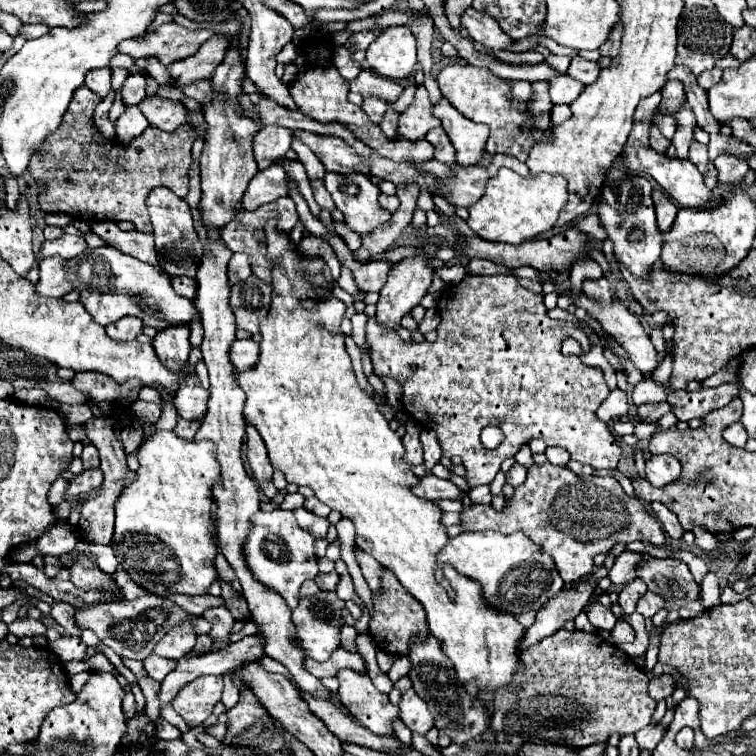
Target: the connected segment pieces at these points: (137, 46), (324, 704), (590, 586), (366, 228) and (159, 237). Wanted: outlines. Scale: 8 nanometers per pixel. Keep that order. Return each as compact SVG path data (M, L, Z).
M167 23L143 37L123 41L119 45L119 53L127 53L133 59L157 57L163 65L171 65L183 57L193 55L211 35L213 29L189 31L177 23Z
M299 691L303 695L303 701L307 701L309 709L331 729L331 733L335 733L335 737L339 737L341 741L349 741L349 743L359 743L359 745L367 745L375 751L387 751L391 755L395 755L395 751L399 751L401 741L397 737L377 737L375 733L371 733L369 729L357 725L349 715L345 715L339 707L335 707L329 699L321 699L315 697L307 691Z
M593 567L587 579L579 579L573 589L563 589L555 597L551 597L551 601L547 601L547 605L543 605L543 609L537 611L535 623L529 629L525 629L523 641L519 643L519 653L539 643L541 637L549 637L551 633L555 633L559 627L563 627L565 621L575 619L581 613L583 605L589 602L597 583L605 575L605 567Z
M325 173L323 181L337 209L345 215L345 225L359 237L373 233L375 227L391 219L391 213L379 209L379 187L365 175Z
M157 187L151 191L151 195L147 199L147 207L151 211L155 249L159 255L159 263L163 263L163 269L173 277L177 277L177 275L195 277L203 245L201 245L201 241L193 229L191 211L189 211L187 202L177 197L173 191L169 191L165 187Z

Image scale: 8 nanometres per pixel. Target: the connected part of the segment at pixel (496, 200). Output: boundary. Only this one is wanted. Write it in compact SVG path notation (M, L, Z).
M499 169L495 177L487 181L483 197L471 205L467 225L485 241L521 243L553 229L561 207L567 203L567 181L559 175L541 173L537 177L521 177L511 169Z

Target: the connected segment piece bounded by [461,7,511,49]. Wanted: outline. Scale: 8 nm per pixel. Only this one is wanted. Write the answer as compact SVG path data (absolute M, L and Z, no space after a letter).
M467 7L461 13L461 27L465 27L469 31L469 37L473 37L473 41L491 47L491 49L507 49L511 45L511 37L507 37L499 25L495 23L493 17L489 17L487 13L481 13L473 7Z

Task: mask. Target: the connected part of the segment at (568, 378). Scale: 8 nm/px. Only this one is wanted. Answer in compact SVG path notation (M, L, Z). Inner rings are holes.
M467 275L461 283L457 285L449 285L445 287L445 291L441 293L441 299L439 299L439 305L437 305L437 311L439 311L439 317L441 317L441 323L437 327L437 341L429 343L429 341L423 341L423 343L403 343L399 339L399 335L393 331L387 331L383 329L375 317L369 317L369 323L367 323L367 343L371 345L371 361L373 361L373 369L375 369L375 375L389 375L393 377L395 381L399 381L403 385L403 407L407 409L407 413L411 413L417 421L421 423L429 423L431 427L435 427L435 433L437 433L437 439L439 439L439 445L443 449L443 455L445 457L453 457L453 455L459 455L463 459L463 467L465 467L465 479L469 483L469 487L477 487L477 485L485 485L485 483L491 483L497 475L497 471L501 469L501 463L507 459L507 457L513 457L521 445L529 443L533 437L539 437L543 439L547 445L561 445L565 447L569 453L571 453L571 459L575 461L581 461L581 463L587 463L591 465L593 469L615 469L617 463L619 463L619 457L621 457L621 449L619 445L615 443L609 427L599 421L595 417L595 409L599 409L599 405L607 399L609 395L609 389L605 385L605 379L603 379L603 371L597 369L597 367L587 367L581 363L581 359L577 355L571 355L571 357L565 357L561 353L561 343L565 337L573 337L579 341L581 345L581 351L583 353L589 353L593 343L589 341L589 337L585 335L585 329L579 325L579 323L573 323L573 321L553 321L545 315L545 305L543 305L543 295L537 295L525 287L519 285L517 277L511 277L511 275ZM485 425L497 425L503 429L505 433L505 441L497 447L497 449L485 449L481 445L481 439L479 439L479 433Z

